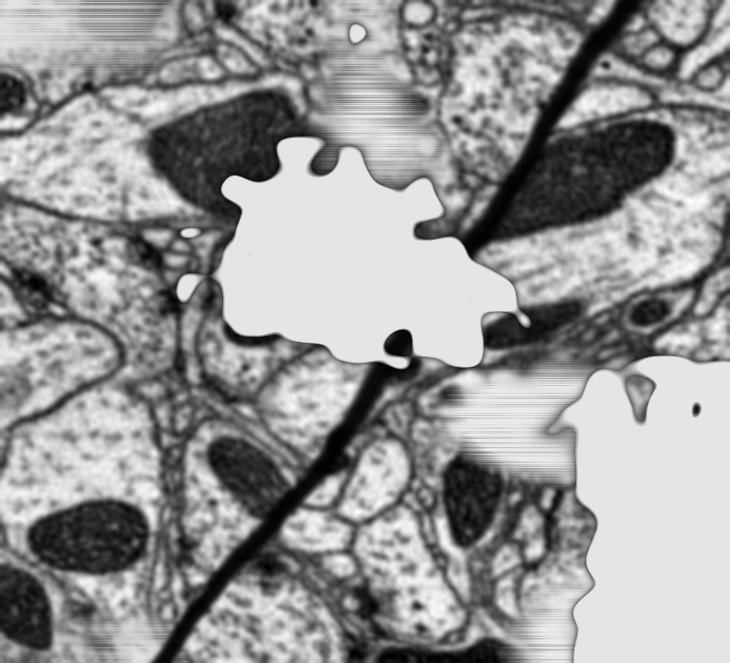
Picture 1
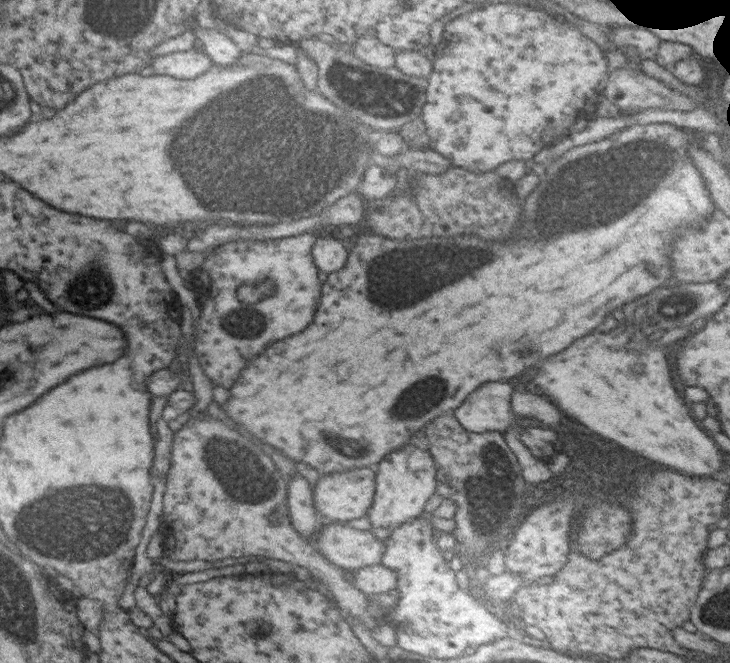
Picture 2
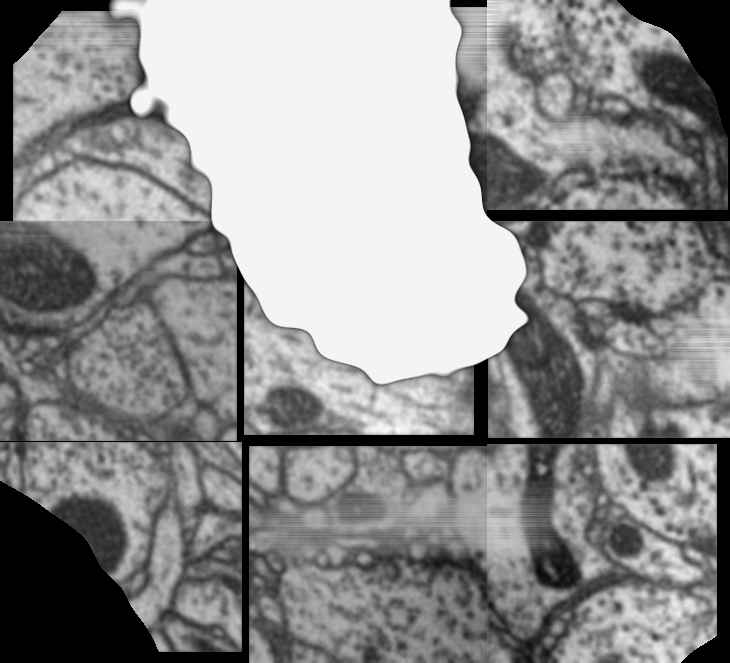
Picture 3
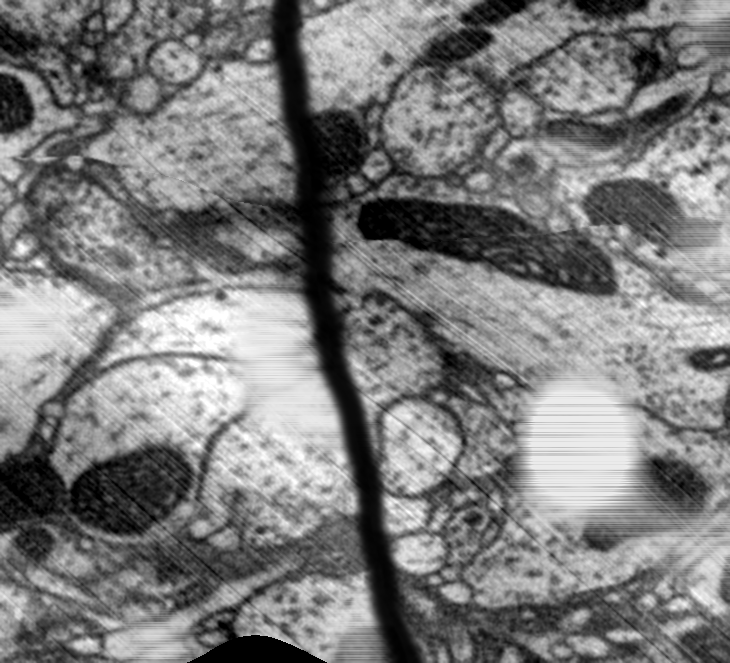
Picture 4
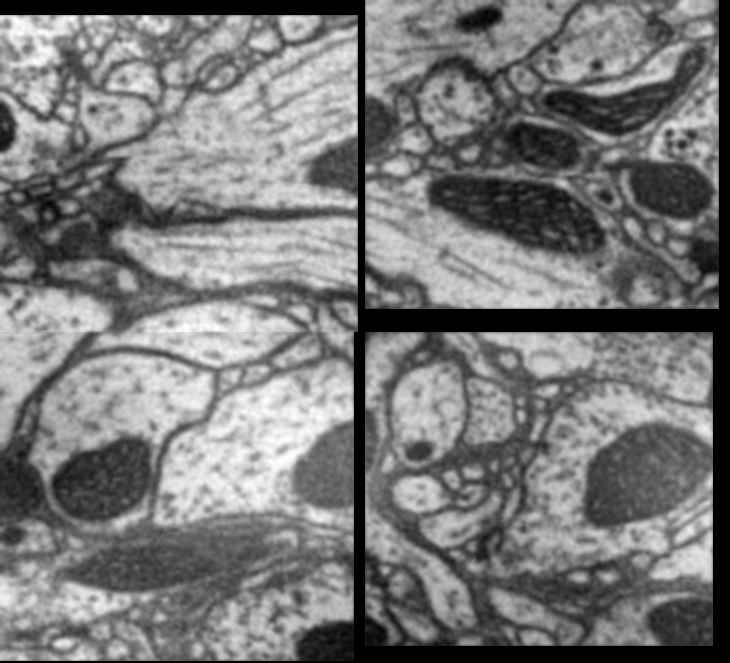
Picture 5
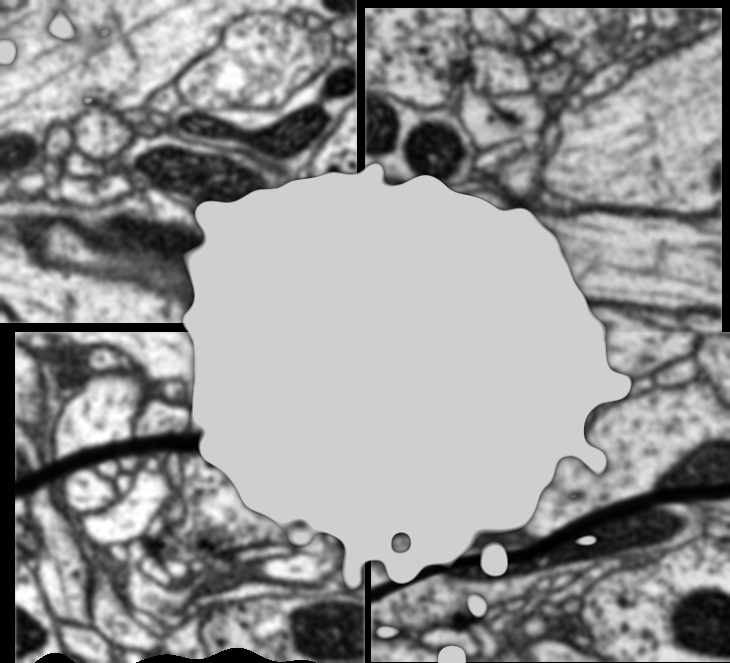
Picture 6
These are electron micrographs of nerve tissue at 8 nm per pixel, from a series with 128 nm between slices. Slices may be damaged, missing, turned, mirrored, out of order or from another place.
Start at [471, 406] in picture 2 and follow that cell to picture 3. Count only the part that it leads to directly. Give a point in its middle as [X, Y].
[422, 468]

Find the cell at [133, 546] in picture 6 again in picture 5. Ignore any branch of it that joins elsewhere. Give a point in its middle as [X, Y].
[521, 610]

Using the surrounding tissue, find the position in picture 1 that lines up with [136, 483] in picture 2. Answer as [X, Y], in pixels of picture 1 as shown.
[152, 495]

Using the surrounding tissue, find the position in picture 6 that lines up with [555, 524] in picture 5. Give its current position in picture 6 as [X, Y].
[203, 518]

